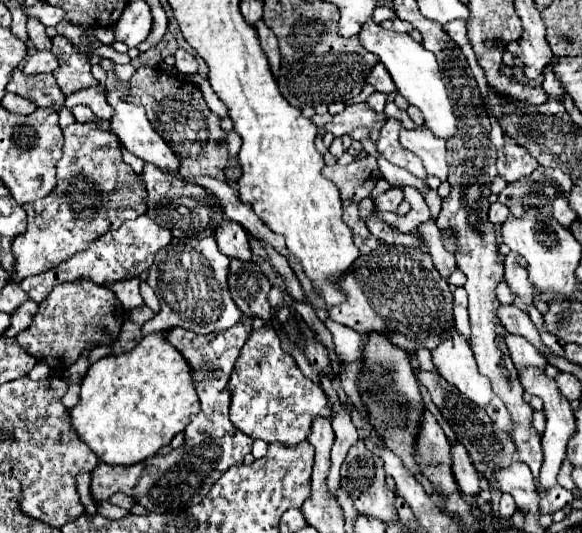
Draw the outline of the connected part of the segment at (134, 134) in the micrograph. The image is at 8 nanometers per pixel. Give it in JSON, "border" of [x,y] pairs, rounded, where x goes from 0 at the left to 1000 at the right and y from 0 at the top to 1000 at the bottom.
{"border":[[[177,111],[170,122],[174,122],[174,126],[180,129],[180,137],[184,137],[184,171],[187,171],[184,189],[187,189],[187,197],[198,205],[198,216],[194,216],[194,223],[191,223],[191,246],[204,257],[204,265],[211,268],[211,276],[215,276],[218,283],[225,283],[229,291],[235,291],[235,295],[246,298],[249,306],[259,306],[259,310],[266,310],[266,313],[277,317],[277,321],[304,321],[308,310],[311,310],[311,302],[308,302],[304,291],[290,280],[290,272],[270,253],[270,246],[263,246],[263,238],[256,238],[256,227],[253,227],[253,220],[249,220],[249,205],[211,189],[211,182],[218,178],[222,159],[218,159],[218,156],[208,159],[208,156],[201,152],[198,137],[191,133],[194,114]]]}

